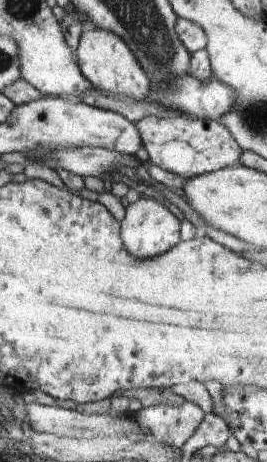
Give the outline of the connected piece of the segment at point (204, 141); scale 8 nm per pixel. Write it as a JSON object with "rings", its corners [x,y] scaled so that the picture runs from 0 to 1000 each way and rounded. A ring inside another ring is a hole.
{"rings":[[[644,242],[622,251],[547,249],[506,271],[558,333],[558,351],[700,387],[820,370],[903,351],[914,325],[831,262],[715,255],[704,249]]]}

